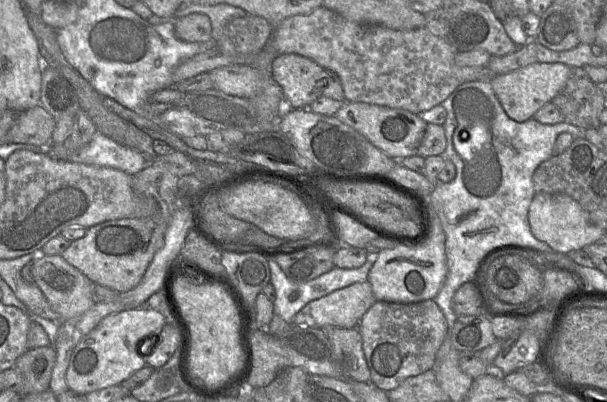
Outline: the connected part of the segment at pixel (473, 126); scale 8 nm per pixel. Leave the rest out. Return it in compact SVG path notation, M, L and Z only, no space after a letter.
M489 81L462 83L440 104L447 113L442 125L447 144L444 157L453 163L456 175L447 183L437 181L428 196L429 203L438 215L445 233L445 254L448 267L445 283L433 299L446 318L447 332L437 351L432 369L437 369L453 349L451 334L458 318L452 308L453 296L461 285L475 281L477 264L489 249L499 245L513 245L520 249L531 248L543 253L554 251L547 243L535 238L529 227L528 209L535 195L532 175L540 163L553 156L553 147L559 134L570 133L573 139L586 136L586 129L566 122L543 124L533 118L521 123L514 121L505 113Z

